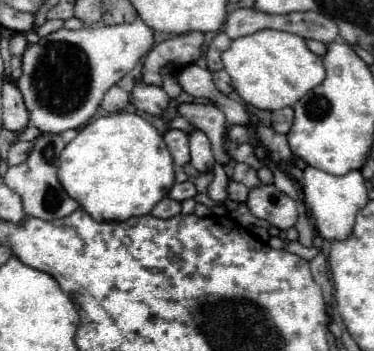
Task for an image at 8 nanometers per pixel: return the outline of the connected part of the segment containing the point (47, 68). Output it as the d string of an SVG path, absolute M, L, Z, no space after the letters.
M136 19L124 25L94 25L78 31L60 29L24 51L24 73L16 81L30 113L30 123L44 133L86 125L98 111L104 93L116 85L154 45L152 29Z

